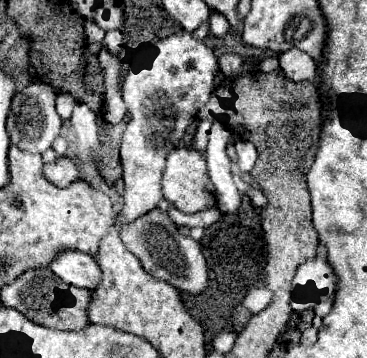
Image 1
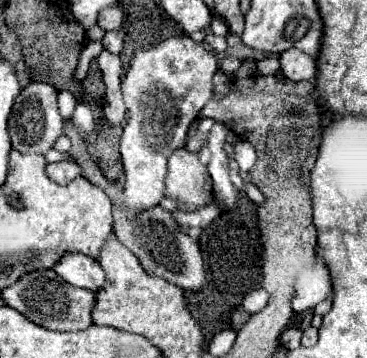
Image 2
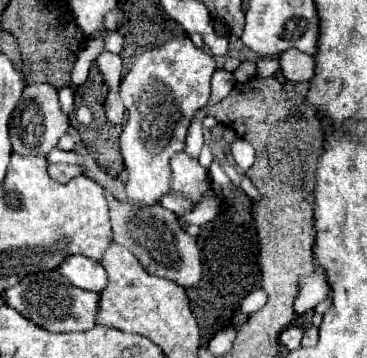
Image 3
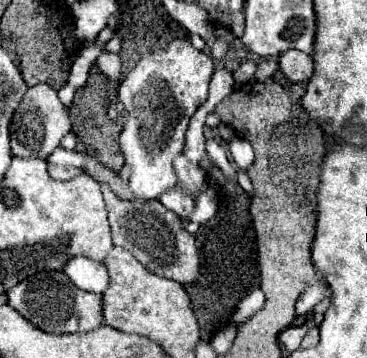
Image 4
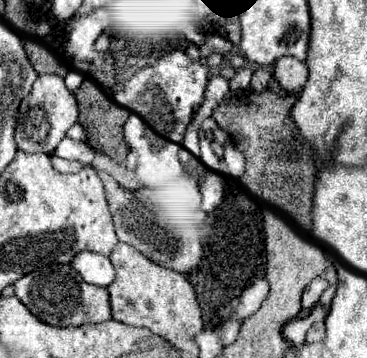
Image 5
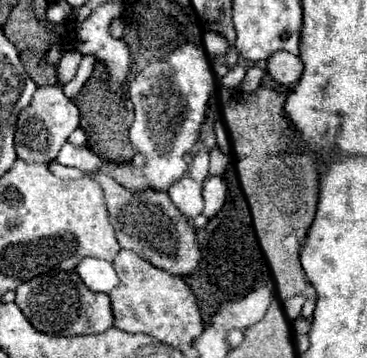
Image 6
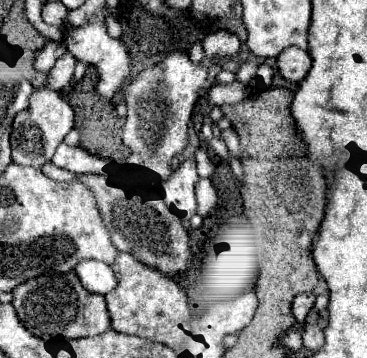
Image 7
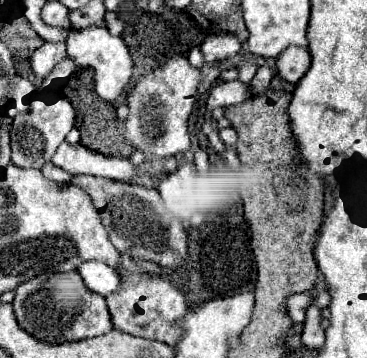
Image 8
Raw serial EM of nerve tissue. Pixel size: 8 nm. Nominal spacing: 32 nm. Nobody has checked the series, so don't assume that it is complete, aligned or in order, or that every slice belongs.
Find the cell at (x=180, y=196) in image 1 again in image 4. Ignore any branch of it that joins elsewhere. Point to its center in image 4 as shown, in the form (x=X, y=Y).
(x=192, y=178)

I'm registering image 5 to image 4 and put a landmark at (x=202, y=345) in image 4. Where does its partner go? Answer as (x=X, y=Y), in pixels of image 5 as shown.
(x=207, y=337)

